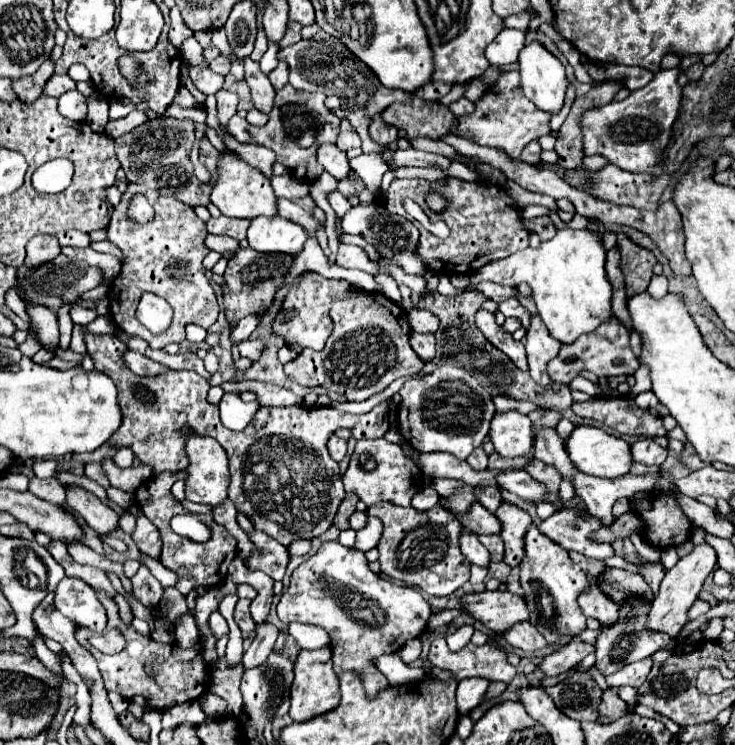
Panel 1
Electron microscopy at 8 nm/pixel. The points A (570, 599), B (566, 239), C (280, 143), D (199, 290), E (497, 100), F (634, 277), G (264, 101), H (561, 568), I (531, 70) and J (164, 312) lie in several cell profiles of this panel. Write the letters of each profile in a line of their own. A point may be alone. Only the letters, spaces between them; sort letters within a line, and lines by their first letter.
A H
B
C
D
E
F
G
I
J

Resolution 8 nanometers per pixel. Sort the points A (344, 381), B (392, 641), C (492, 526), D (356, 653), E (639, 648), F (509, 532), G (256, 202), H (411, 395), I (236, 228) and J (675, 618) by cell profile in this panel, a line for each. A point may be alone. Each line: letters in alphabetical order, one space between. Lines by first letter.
A
B D
C
E
F
G
H
I
J

